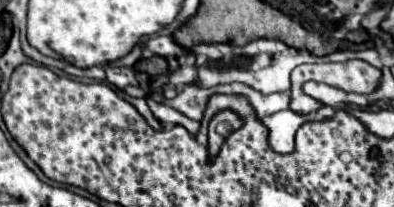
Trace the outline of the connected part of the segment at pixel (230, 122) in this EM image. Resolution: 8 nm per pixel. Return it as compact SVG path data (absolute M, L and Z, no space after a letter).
M222 111L210 121L210 127L208 127L208 157L210 157L210 161L218 155L218 147L220 147L218 133L228 135L228 133L236 131L240 125L242 125L242 119L232 111Z

